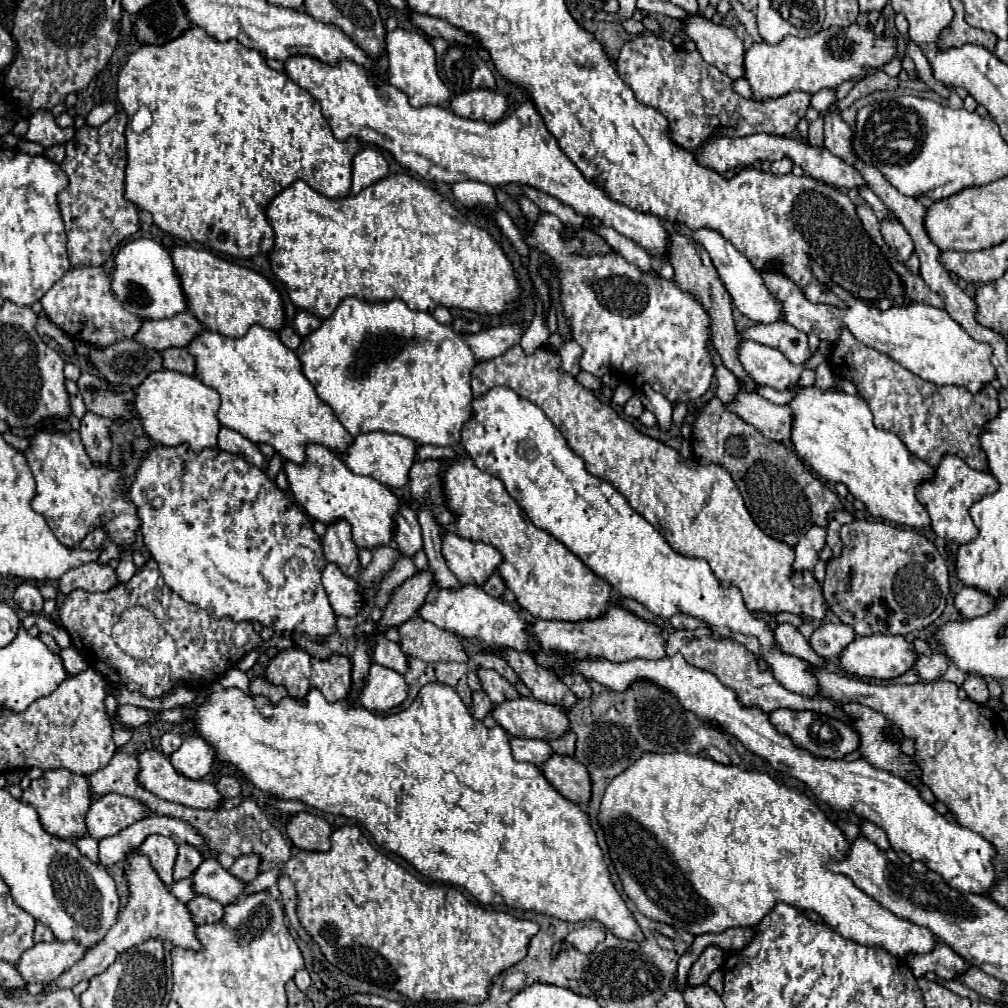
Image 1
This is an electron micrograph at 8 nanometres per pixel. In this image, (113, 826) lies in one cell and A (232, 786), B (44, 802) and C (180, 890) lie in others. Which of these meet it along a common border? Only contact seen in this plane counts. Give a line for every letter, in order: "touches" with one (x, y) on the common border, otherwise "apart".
A: apart
B: touches (85, 817)
C: apart

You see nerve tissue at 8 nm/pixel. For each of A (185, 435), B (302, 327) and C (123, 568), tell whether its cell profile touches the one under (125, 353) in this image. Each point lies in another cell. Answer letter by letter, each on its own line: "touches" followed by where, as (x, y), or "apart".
A: touches (147, 377)
B: apart
C: apart

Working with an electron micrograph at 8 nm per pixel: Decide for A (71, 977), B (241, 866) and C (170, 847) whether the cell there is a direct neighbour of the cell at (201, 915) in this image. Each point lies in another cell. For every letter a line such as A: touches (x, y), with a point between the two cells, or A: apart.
A: touches (191, 915)
B: apart
C: apart

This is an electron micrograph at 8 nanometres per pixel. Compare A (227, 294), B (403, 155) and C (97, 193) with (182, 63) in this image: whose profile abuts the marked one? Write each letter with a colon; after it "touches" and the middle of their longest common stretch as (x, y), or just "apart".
A: touches (219, 254)
B: touches (321, 110)
C: touches (125, 170)

